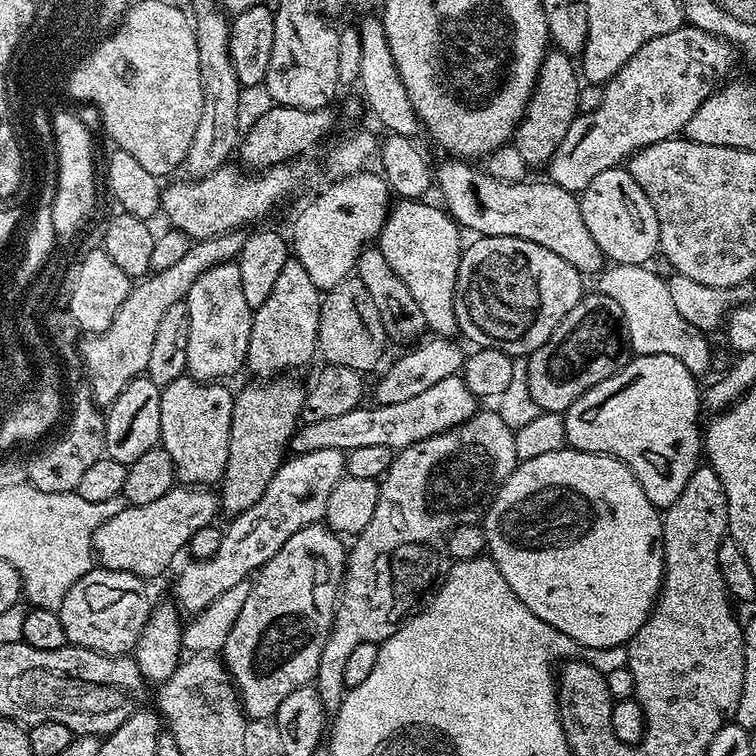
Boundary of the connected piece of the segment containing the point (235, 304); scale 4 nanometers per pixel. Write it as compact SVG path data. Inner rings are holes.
M239 263L219 264L206 270L190 286L186 297L190 318L187 375L194 380L224 382L245 367L250 342L253 309L242 294Z

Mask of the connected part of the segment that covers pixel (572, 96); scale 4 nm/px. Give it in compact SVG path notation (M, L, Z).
M549 51L544 57L536 79L536 88L524 111L524 117L516 127L514 137L514 145L528 166L544 166L552 159L554 150L558 150L562 138L566 138L566 130L570 130L570 122L574 122L580 112L581 87L582 80L573 57L567 56L565 52Z

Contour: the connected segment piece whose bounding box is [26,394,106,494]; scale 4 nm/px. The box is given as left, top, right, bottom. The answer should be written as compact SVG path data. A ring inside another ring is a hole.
M84 394L72 404L72 417L68 420L68 429L61 434L60 440L40 448L28 460L27 483L46 494L74 492L78 482L82 482L89 466L94 466L101 456L105 455L106 442L105 413L101 411L91 395ZM100 411L100 412L99 412Z

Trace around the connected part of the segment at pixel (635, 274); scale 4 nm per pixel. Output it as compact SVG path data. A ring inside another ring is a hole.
M615 264L603 269L597 277L597 289L613 298L614 302L622 309L624 321L627 324L629 349L638 356L649 356L650 354L670 354L672 358L677 358L682 362L692 375L702 376L710 364L710 344L701 329L686 322L675 310L674 304L670 299L670 292L667 281L654 272L651 267L641 264Z

